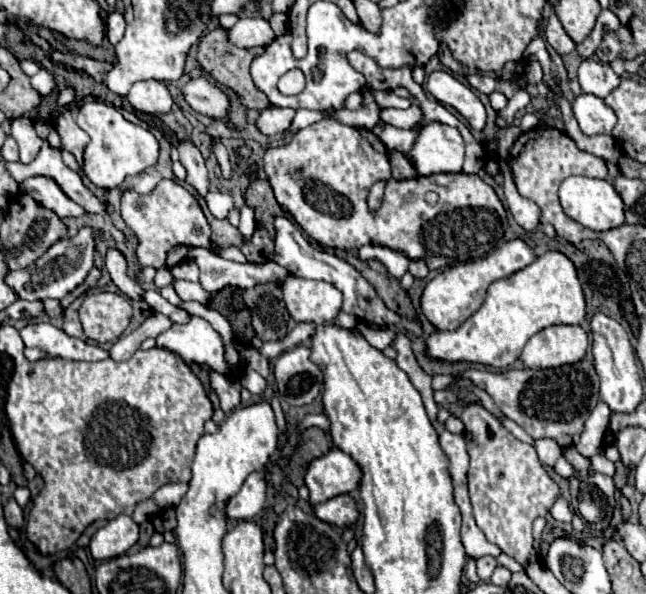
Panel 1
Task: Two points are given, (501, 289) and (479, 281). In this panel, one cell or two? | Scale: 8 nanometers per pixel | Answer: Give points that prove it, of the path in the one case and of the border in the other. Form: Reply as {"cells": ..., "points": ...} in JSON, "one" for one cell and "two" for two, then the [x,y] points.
{"cells":"two","points":[[437,331],[457,330],[476,310],[480,309],[492,282],[507,278],[514,274],[514,272],[526,268],[538,256]]}

